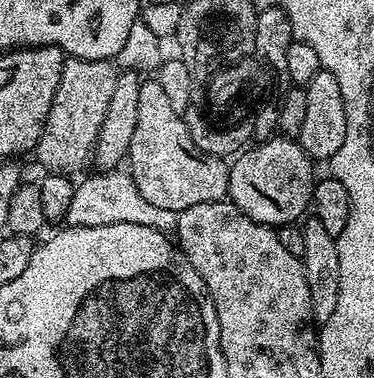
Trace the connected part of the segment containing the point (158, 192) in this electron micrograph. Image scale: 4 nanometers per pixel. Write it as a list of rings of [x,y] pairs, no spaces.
[[[157,78],[142,80],[140,103],[136,111],[136,130],[132,130],[128,171],[136,182],[136,190],[140,190],[140,194],[144,194],[152,206],[180,213],[200,202],[227,199],[230,191],[227,161],[223,157],[202,152],[200,146],[192,142],[183,113],[172,110]]]

